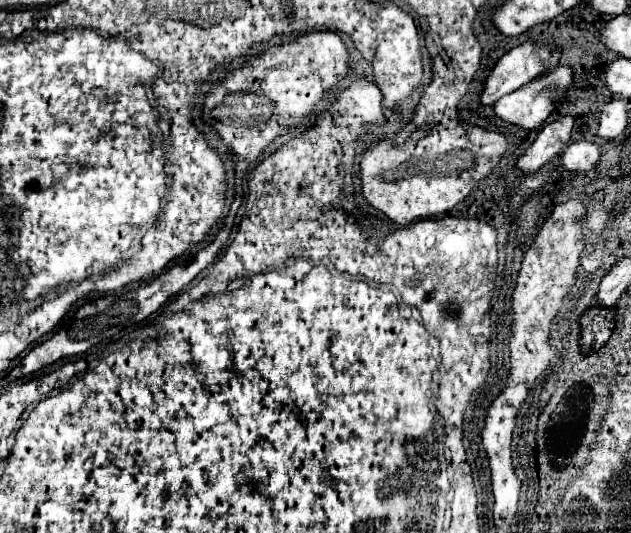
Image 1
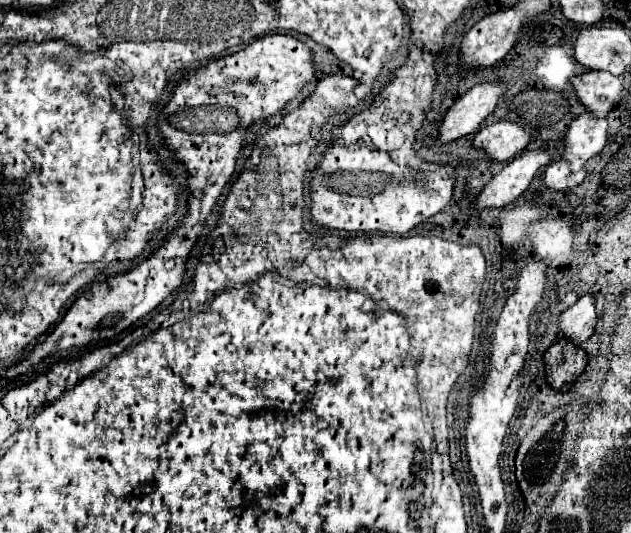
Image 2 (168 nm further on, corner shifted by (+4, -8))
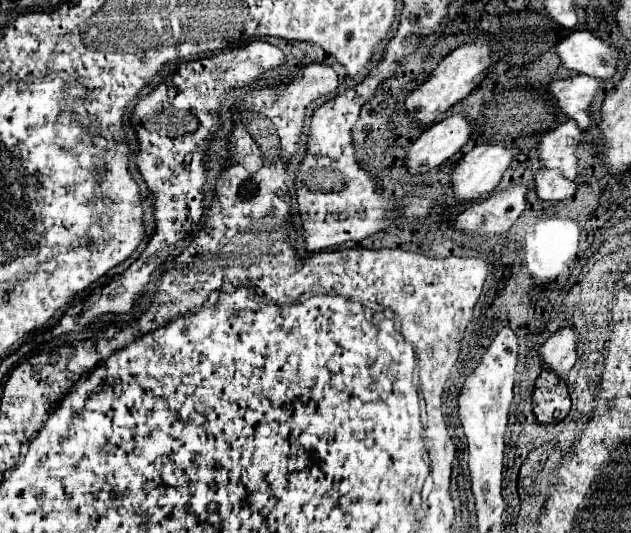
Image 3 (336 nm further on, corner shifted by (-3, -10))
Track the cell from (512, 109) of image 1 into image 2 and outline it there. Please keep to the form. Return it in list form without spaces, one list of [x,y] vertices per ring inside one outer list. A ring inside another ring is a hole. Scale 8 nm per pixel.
[[[494,122],[484,126],[472,140],[472,146],[486,154],[490,162],[508,162],[522,154],[530,142],[530,134],[516,122]]]

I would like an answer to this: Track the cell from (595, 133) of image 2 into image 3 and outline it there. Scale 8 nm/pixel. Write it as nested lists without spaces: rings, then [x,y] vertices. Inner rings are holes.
[[[569,120],[555,130],[549,130],[539,144],[539,158],[545,168],[559,168],[571,180],[577,178],[575,150],[581,144],[583,130],[575,120]]]

